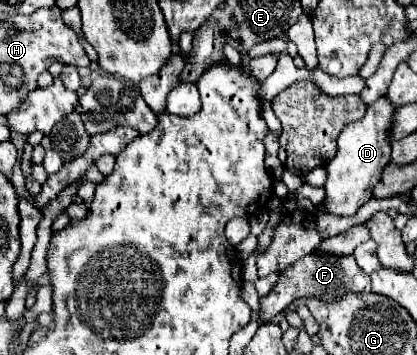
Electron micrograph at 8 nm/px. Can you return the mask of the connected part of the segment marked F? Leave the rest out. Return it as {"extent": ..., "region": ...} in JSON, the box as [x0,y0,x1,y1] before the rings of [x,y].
{"extent":[261,252,371,322],"region":[[[311,252],[299,262],[291,264],[287,270],[279,272],[279,284],[261,298],[261,322],[269,322],[279,312],[283,312],[289,304],[299,298],[317,298],[317,300],[341,300],[349,292],[371,292],[371,278],[357,266],[355,256],[339,256],[339,254],[321,254]]]}

